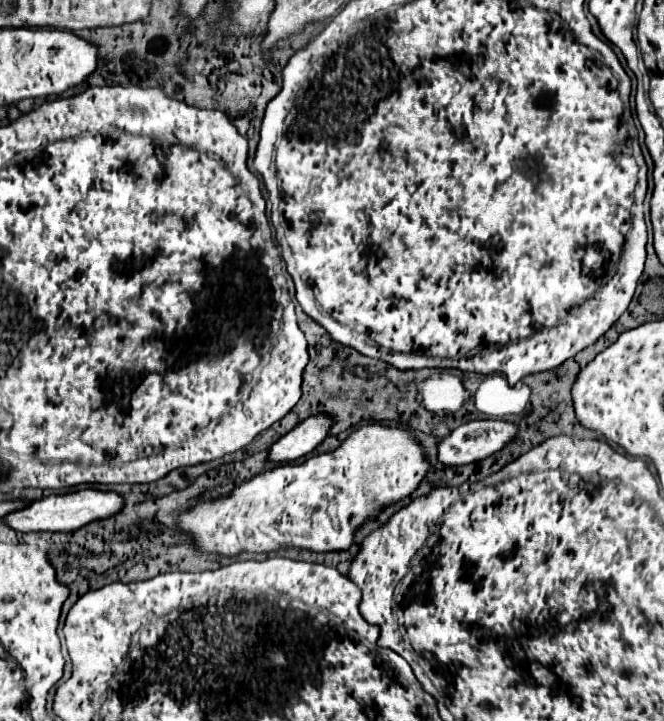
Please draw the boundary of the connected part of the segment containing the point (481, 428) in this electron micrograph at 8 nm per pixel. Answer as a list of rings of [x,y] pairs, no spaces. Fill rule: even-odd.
[[[473,420],[453,430],[439,444],[439,462],[463,466],[497,454],[519,434],[519,426],[507,420]]]

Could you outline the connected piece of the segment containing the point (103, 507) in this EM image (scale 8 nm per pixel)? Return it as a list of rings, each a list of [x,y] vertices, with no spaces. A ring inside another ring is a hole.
[[[85,488],[85,490],[77,490],[69,494],[51,494],[47,498],[35,500],[31,506],[9,514],[5,520],[13,530],[19,530],[19,532],[41,532],[41,530],[63,532],[63,530],[77,530],[93,520],[109,518],[121,512],[123,506],[125,506],[125,500],[123,500],[123,494],[119,492],[103,492],[103,490]]]

